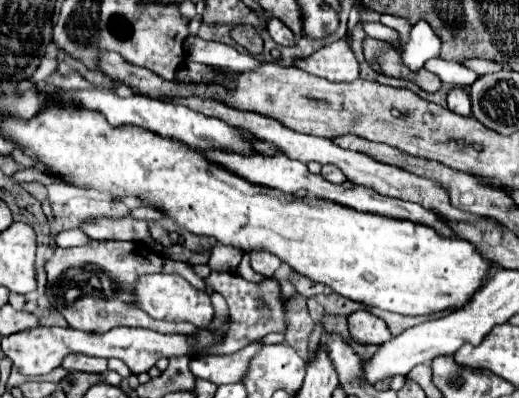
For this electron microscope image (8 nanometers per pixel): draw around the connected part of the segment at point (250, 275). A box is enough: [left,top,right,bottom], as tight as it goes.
[237,253,264,283]

